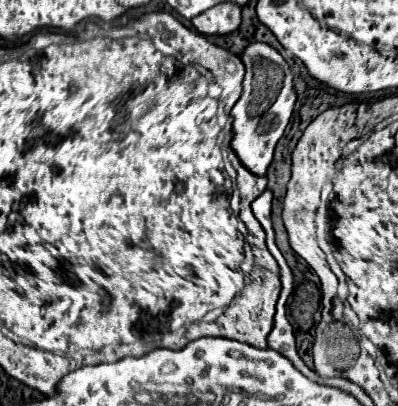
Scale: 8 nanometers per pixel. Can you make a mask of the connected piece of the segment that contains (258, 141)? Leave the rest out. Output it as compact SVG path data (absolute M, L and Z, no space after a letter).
M254 42L242 52L242 62L246 66L246 78L244 78L244 90L236 106L232 108L234 118L234 136L232 136L232 150L240 158L240 162L258 176L266 176L266 170L272 162L274 148L278 140L282 138L292 110L296 102L296 90L294 90L294 74L286 60L268 44Z

